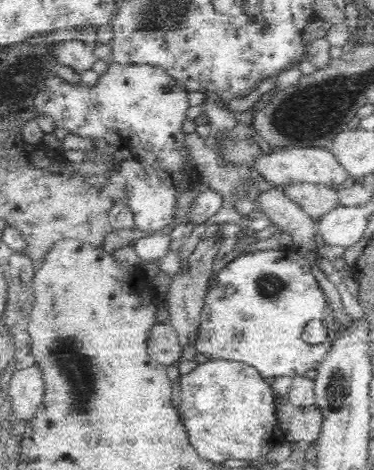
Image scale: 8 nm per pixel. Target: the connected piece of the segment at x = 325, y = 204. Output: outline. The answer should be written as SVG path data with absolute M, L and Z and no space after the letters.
M296 183L281 188L316 222L326 213L340 206L338 192L333 186L321 183Z

